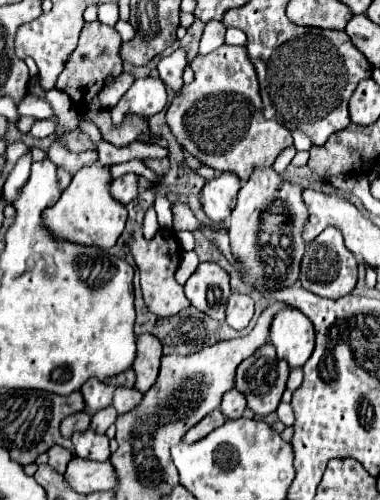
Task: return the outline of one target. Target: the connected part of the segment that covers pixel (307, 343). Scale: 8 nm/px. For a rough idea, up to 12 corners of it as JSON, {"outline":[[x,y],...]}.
{"outline":[[279,310],[269,336],[277,356],[303,366],[315,346],[311,320]]}

